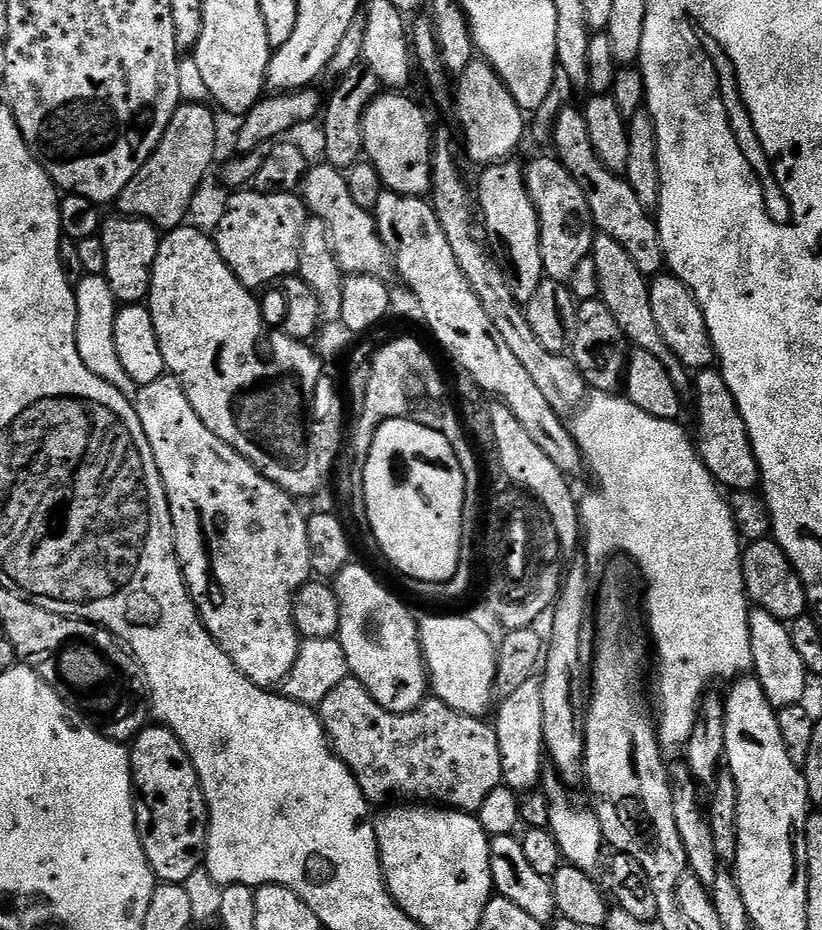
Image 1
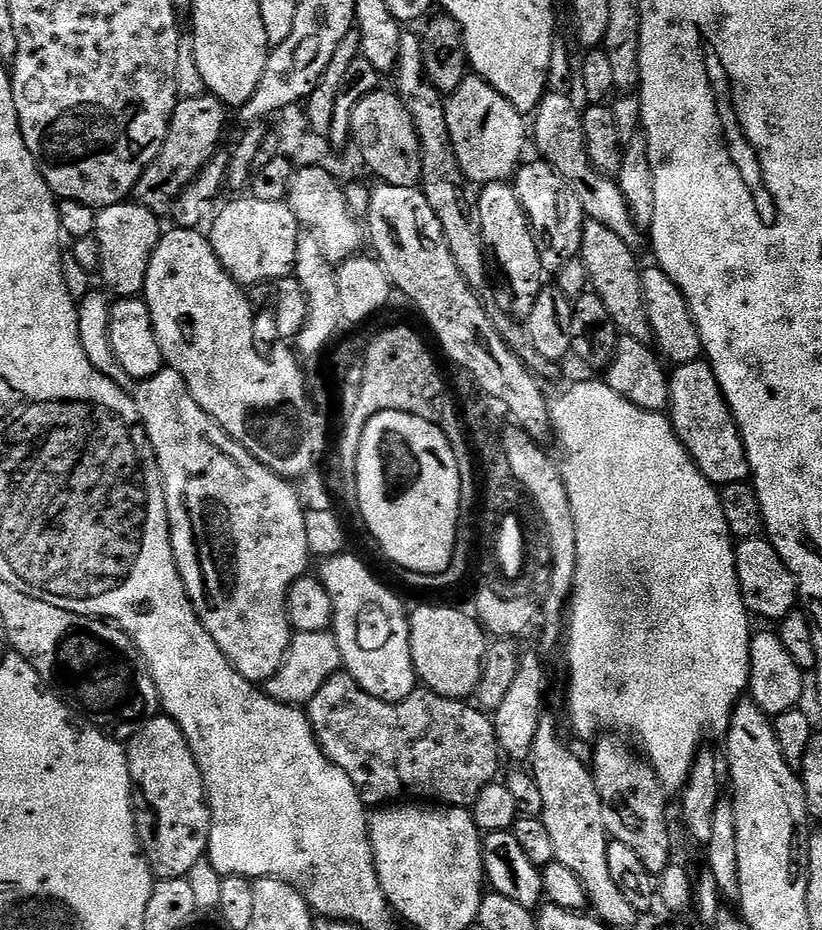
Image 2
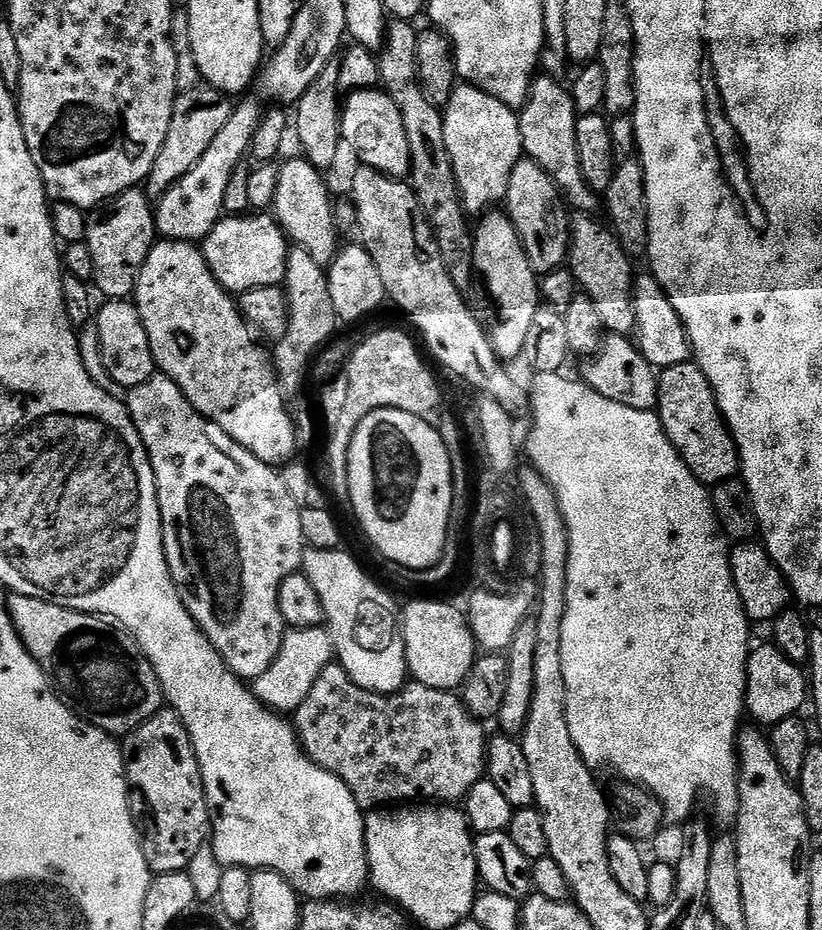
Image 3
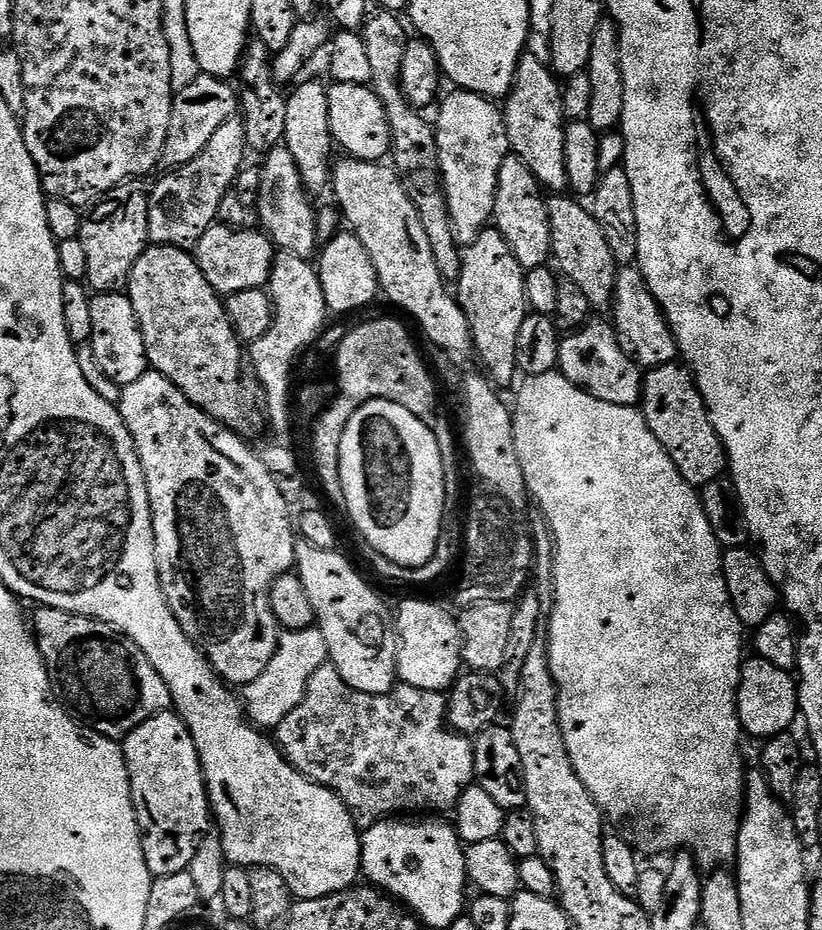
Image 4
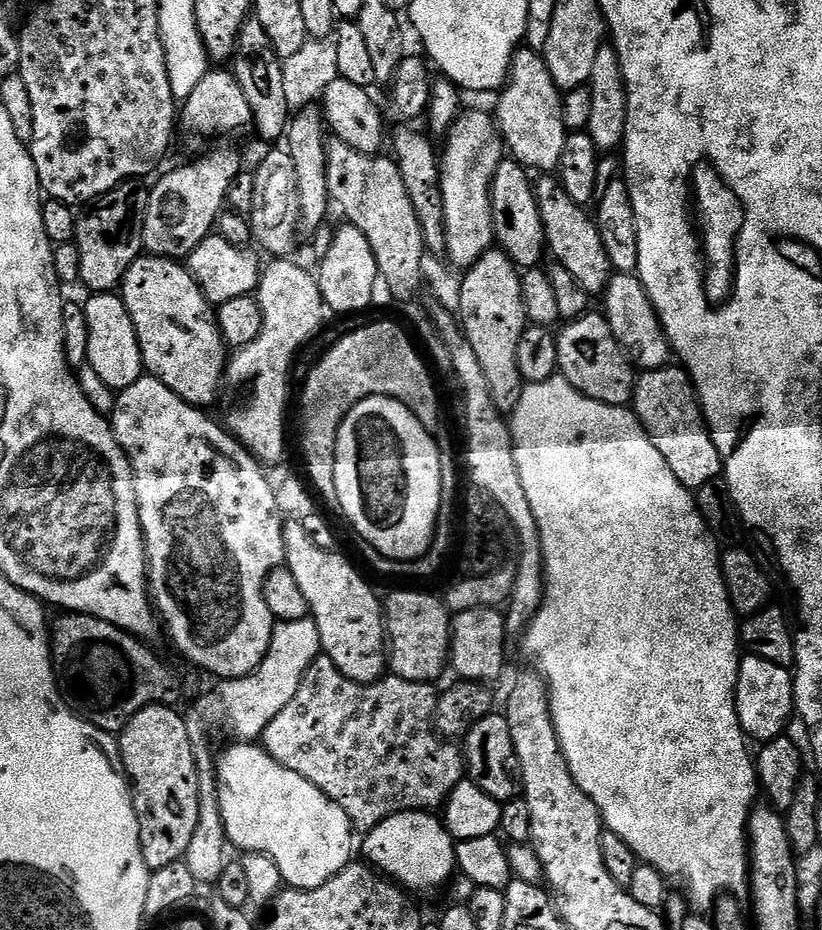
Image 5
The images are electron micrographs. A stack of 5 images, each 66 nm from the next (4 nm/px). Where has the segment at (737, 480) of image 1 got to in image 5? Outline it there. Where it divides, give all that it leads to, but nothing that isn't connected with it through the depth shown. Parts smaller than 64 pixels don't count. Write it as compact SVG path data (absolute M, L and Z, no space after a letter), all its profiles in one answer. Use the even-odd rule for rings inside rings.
M669 366L653 372L641 371L636 377L630 408L682 486L695 490L706 486L706 482L721 479L724 464L720 461L718 446L714 446L712 435L708 433L692 379L683 367Z

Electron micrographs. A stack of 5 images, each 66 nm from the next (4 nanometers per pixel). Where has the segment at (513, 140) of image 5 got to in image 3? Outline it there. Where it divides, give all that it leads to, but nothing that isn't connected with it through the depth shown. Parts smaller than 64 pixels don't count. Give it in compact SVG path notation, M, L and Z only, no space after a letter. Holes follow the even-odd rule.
M540 74L533 79L532 89L528 92L528 100L524 107L519 109L520 129L522 130L522 146L524 156L533 160L560 188L560 194L575 211L580 214L595 213L595 208L601 207L601 197L582 178L582 166L578 166L578 142L574 142L574 130L576 129L576 103L572 101L572 93L559 80L553 80L547 74Z

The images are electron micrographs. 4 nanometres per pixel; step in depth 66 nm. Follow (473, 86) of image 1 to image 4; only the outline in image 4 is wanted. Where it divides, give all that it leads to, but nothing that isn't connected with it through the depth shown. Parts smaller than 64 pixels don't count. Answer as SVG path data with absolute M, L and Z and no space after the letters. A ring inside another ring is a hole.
M452 90L452 93L446 96L439 101L440 113L437 114L436 120L434 119L440 173L444 178L444 193L448 198L448 209L452 219L452 229L456 232L456 240L462 246L467 246L475 242L478 234L489 227L493 219L492 211L498 190L499 170L502 162L506 162L510 154L508 130L504 125L503 111L499 107L495 108L492 105L495 103L489 97L463 90Z

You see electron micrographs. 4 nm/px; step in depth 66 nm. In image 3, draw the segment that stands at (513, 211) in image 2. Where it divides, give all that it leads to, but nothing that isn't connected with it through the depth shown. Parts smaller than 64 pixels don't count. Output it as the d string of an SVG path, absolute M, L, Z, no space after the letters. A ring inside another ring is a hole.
M489 210L479 217L478 223L480 225L475 225L472 237L474 266L479 283L484 283L484 292L493 308L492 317L486 320L488 337L501 360L519 361L524 355L526 334L530 334L534 314L542 307L542 284L534 266L530 266L530 258L526 258L522 238L507 211Z

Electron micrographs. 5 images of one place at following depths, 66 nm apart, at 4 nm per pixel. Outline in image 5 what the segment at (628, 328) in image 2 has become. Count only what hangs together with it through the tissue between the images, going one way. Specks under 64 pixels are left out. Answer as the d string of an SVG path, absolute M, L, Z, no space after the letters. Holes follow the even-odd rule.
M552 174L539 175L533 183L535 200L538 202L539 216L542 218L545 245L557 261L574 274L578 284L590 296L601 295L607 287L612 267L609 255L606 254L605 244L597 230L595 221L581 205L574 202L564 188L559 186L559 179Z

